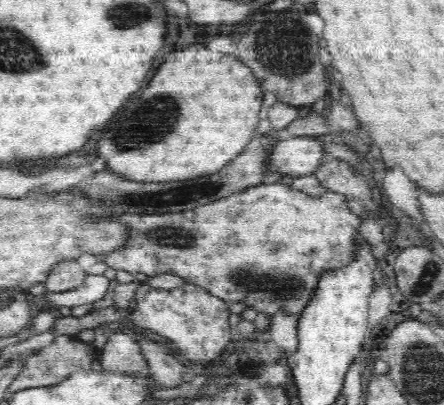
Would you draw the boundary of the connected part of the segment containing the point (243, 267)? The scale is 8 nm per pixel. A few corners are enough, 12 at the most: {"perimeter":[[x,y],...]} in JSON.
{"perimeter":[[276,180],[180,214],[102,214],[98,256],[302,316],[351,261],[341,194]]}

